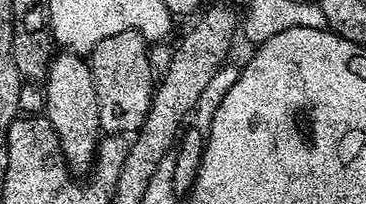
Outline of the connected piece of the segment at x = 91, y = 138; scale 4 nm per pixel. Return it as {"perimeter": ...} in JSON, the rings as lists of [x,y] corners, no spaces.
{"perimeter":[[[59,52],[51,59],[51,67],[45,79],[45,117],[56,130],[67,165],[76,175],[86,175],[95,164],[101,131],[97,88],[91,63],[84,55]]]}

